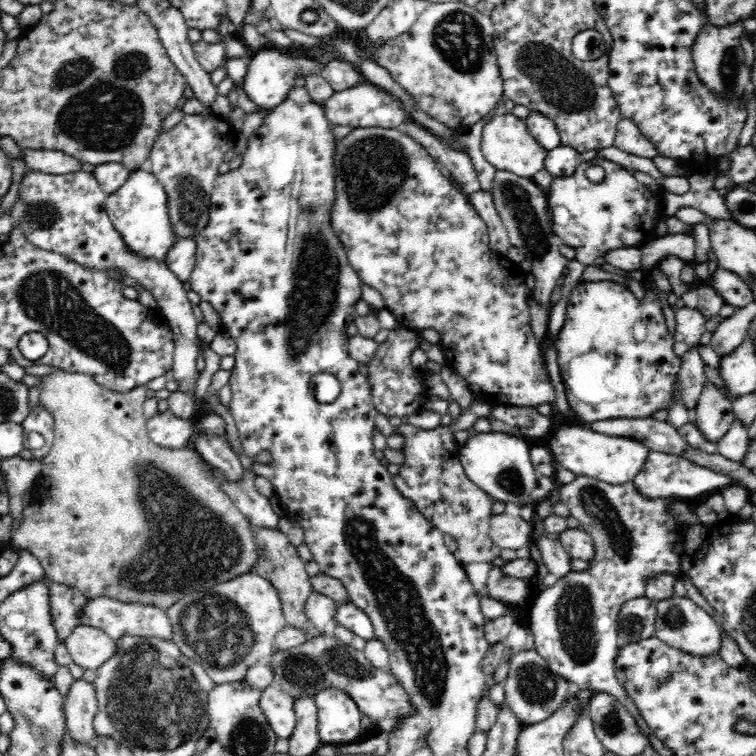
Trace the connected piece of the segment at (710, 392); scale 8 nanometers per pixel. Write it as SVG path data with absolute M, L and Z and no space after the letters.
M707 381L692 415L694 424L702 430L706 438L717 442L730 430L735 418L729 398L712 382Z

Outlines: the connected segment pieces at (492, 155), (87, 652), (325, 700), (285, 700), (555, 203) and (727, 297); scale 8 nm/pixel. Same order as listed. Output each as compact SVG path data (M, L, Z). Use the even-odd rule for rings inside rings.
M510 113L495 115L488 122L482 135L481 143L482 155L486 160L500 171L508 171L520 178L534 179L534 176L544 170L544 160L549 152L543 148L527 129L526 123Z
M86 625L76 628L64 641L73 662L92 672L110 660L118 650L113 638L102 630Z
M328 688L320 690L314 699L320 738L324 744L338 746L365 737L363 713L345 692Z
M268 685L258 699L260 712L277 738L288 738L295 725L294 700L282 689Z
M600 157L592 161L581 160L572 176L556 177L546 195L554 233L561 243L576 249L575 258L586 266L594 265L596 258L612 250L641 248L658 237L656 222L662 215L662 205L658 208L650 186L640 184L633 171L620 163ZM592 166L604 170L599 182L593 182L586 175Z
M718 268L712 285L722 295L727 304L732 304L737 309L750 304L753 301L752 293L740 276L725 268Z

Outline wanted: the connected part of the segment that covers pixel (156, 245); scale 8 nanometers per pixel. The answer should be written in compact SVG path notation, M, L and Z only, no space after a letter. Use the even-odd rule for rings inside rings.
M147 167L132 170L128 180L124 182L124 186L118 192L110 194L105 203L109 219L112 221L117 233L122 237L124 246L130 252L152 262L166 263L166 258L170 259L169 254L178 238L176 231L174 231L174 225L170 221L170 215L168 215L168 193Z

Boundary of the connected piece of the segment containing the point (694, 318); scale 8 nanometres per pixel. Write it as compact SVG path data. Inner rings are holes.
M683 307L675 310L676 340L684 341L690 346L698 346L706 330L706 316L697 308Z

